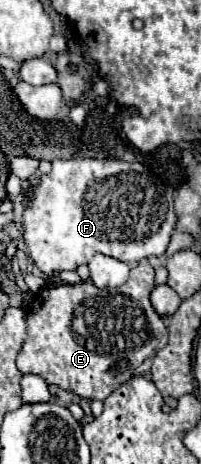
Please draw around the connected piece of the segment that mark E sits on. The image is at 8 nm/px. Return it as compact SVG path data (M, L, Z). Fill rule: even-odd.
M139 263L131 269L127 283L115 289L99 289L91 281L77 285L57 285L39 291L27 315L27 341L17 355L17 369L21 373L41 375L49 385L73 391L85 399L107 399L121 383L135 375L145 375L155 353L167 343L167 327L157 311L151 307L149 293L155 287L155 273L149 263Z

